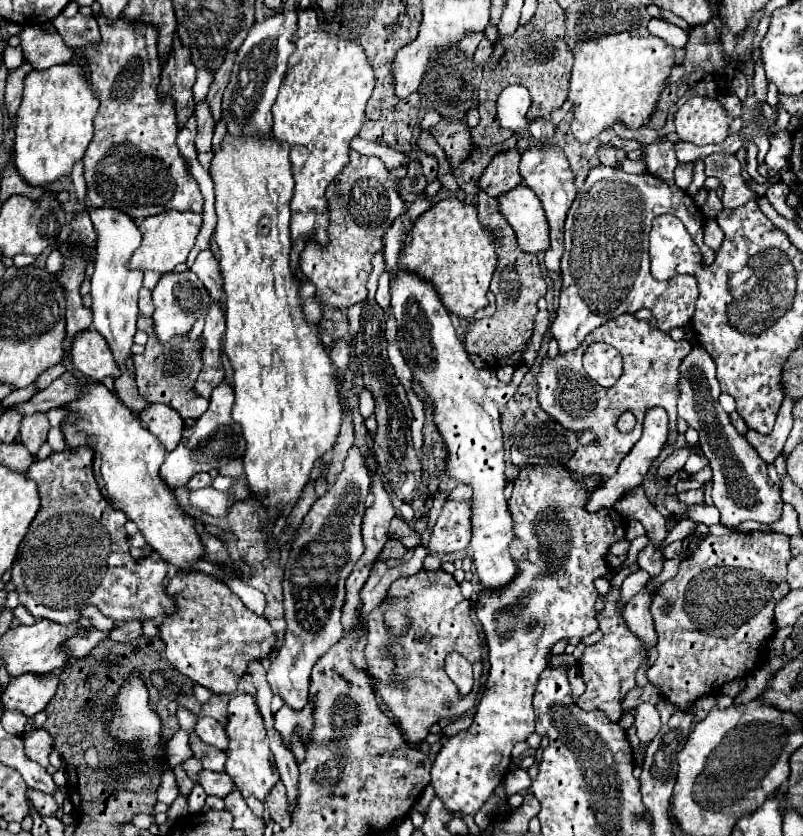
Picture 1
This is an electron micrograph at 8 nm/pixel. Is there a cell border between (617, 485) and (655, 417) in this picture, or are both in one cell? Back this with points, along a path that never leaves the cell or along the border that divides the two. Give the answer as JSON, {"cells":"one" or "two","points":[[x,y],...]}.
{"cells":"one","points":[[620,482]]}

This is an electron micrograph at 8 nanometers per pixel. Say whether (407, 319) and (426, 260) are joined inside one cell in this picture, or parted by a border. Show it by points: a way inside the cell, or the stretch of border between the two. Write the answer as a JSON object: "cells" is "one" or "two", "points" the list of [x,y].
{"cells":"two","points":[[398,269],[407,270],[412,274],[423,277],[436,290],[441,303],[451,315]]}

